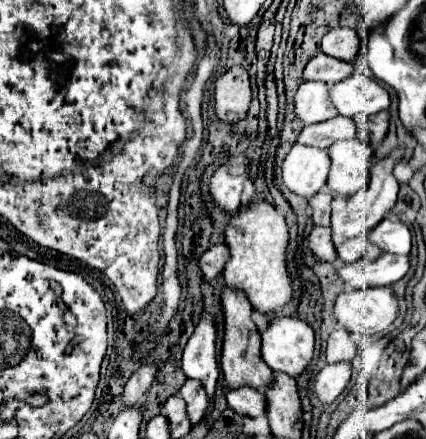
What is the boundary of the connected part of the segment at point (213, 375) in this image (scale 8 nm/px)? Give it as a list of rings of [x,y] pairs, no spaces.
[[[203,312],[193,336],[189,338],[185,352],[183,352],[181,368],[187,378],[195,378],[205,386],[209,400],[211,400],[217,378],[219,378],[217,320],[213,318],[211,312]]]

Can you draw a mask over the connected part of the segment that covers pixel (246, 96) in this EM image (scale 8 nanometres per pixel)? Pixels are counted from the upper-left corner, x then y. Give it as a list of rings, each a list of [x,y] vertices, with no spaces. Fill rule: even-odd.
[[[233,66],[215,82],[215,106],[221,122],[239,122],[251,106],[249,72],[243,66]]]

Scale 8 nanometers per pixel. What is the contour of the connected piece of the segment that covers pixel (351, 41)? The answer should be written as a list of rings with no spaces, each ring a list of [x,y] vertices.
[[[333,28],[323,36],[321,50],[339,60],[351,62],[359,52],[359,36],[353,28]]]

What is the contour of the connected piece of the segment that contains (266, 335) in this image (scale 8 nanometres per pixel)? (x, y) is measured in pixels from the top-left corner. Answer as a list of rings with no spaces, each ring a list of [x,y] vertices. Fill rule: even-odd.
[[[277,316],[261,336],[263,360],[275,372],[285,372],[297,380],[313,360],[315,332],[299,318]]]

